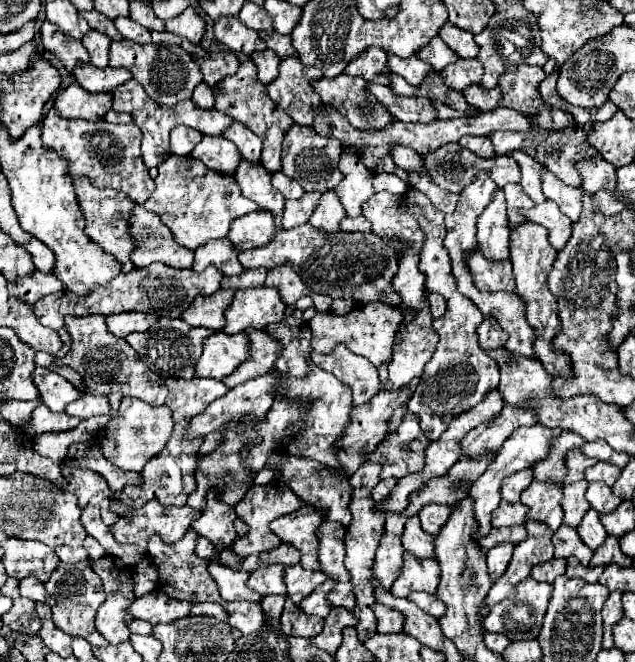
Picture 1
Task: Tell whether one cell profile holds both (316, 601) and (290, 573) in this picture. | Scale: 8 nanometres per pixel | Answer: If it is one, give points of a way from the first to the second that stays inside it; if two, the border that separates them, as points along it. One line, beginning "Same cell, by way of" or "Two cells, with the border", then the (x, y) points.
Two cells, with the border (299, 605), (313, 590), (323, 585), (323, 582), (328, 577)

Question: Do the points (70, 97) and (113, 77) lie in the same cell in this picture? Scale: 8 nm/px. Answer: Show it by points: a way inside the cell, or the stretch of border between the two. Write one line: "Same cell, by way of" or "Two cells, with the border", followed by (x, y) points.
Two cells, with the border (76, 81), (79, 82), (79, 84), (81, 84), (81, 86), (85, 90), (87, 90), (87, 92), (92, 92), (93, 94), (113, 93)

